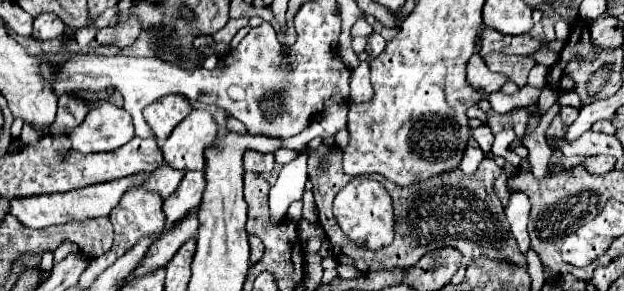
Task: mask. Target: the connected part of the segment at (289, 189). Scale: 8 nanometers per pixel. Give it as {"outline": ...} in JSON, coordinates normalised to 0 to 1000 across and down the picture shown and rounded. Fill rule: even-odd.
{"outline":[[[513,471],[500,478],[492,495],[489,526],[482,526],[473,553],[454,567],[447,588],[444,629],[434,643],[431,663],[431,711],[434,711],[434,753],[444,753],[460,739],[460,711],[470,691],[479,691],[489,663],[489,622],[492,622],[492,533],[495,519],[508,512],[518,481]]]}

